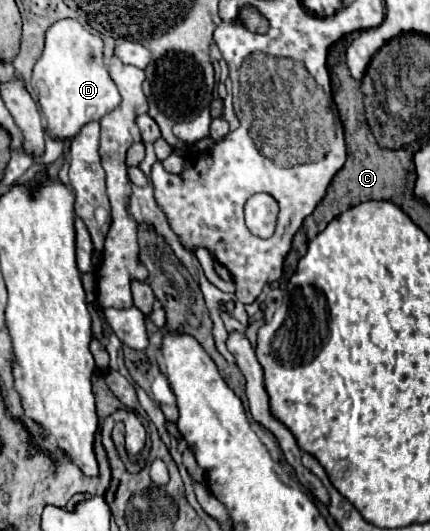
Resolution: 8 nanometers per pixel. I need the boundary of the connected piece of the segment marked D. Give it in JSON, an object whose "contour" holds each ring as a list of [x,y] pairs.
{"contour":[[[63,18],[47,28],[45,50],[37,60],[31,86],[39,98],[41,112],[47,120],[47,132],[53,138],[73,138],[79,128],[91,120],[101,120],[119,102],[121,94],[103,64],[103,40],[87,32],[77,20]]]}

